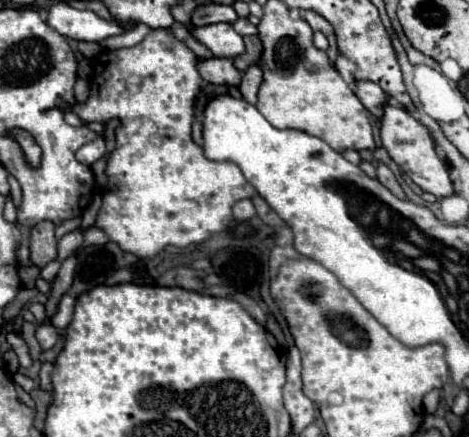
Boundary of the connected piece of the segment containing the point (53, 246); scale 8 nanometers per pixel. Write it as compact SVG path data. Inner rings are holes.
M51 221L37 223L31 229L29 241L29 259L39 269L45 267L49 261L57 257L57 239L55 239L55 225Z

